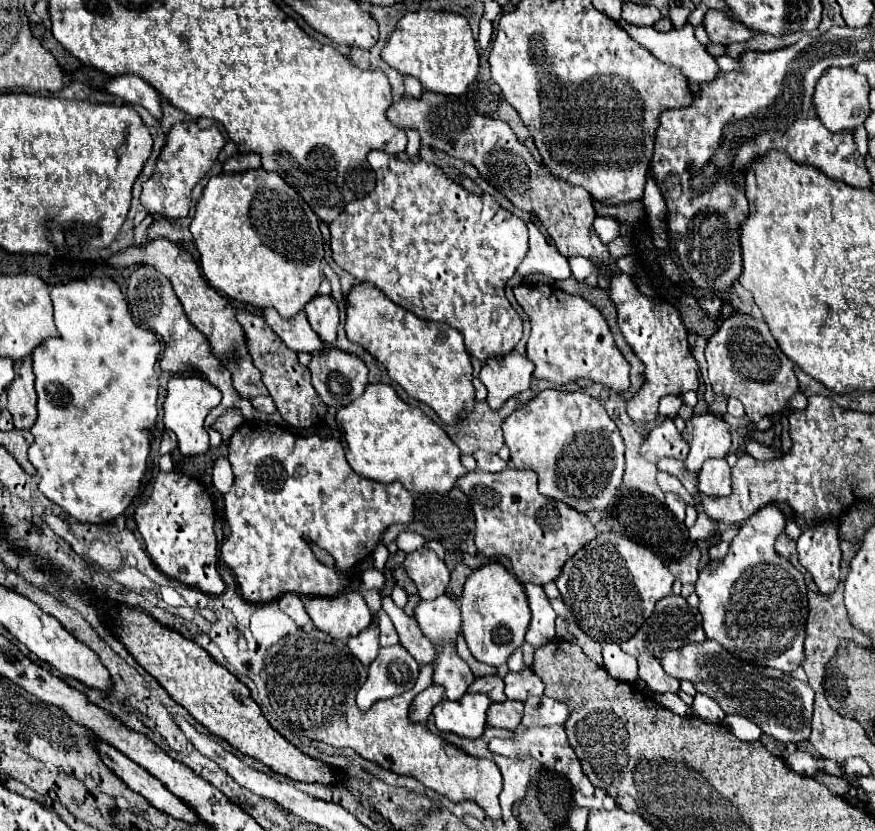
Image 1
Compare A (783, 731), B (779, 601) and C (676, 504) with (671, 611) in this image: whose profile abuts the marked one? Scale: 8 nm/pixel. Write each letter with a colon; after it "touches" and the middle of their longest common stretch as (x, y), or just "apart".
A: touches (675, 648)
B: touches (701, 622)
C: apart

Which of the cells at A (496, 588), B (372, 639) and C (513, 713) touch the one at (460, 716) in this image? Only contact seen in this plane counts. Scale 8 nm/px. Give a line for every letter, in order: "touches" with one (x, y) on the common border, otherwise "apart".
A: apart
B: apart
C: touches (485, 713)

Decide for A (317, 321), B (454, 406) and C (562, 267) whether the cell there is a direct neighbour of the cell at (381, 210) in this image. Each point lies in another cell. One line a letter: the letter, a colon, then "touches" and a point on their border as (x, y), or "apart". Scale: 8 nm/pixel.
A: apart
B: touches (419, 317)
C: touches (527, 247)

